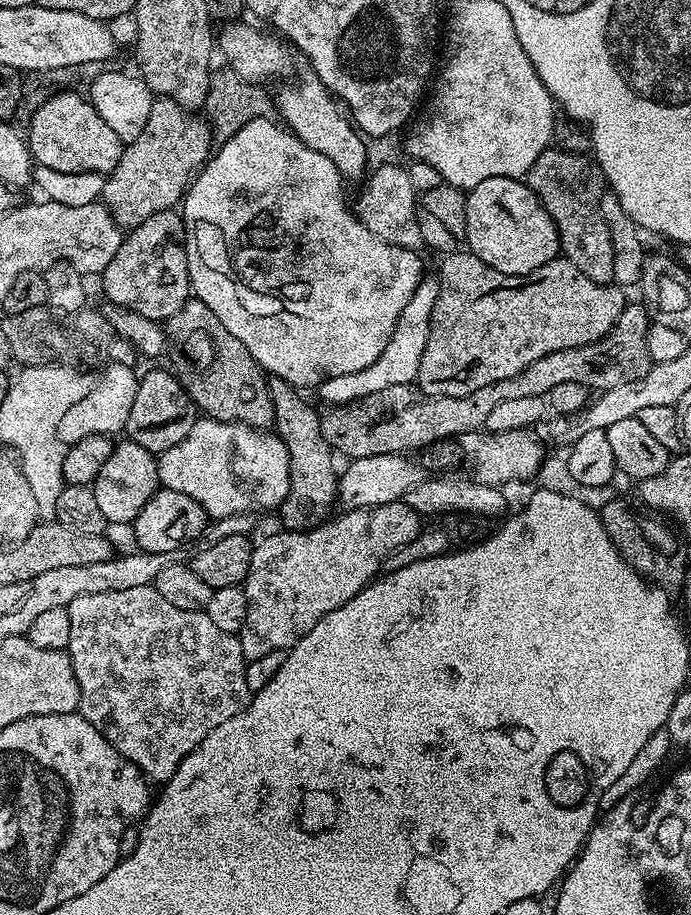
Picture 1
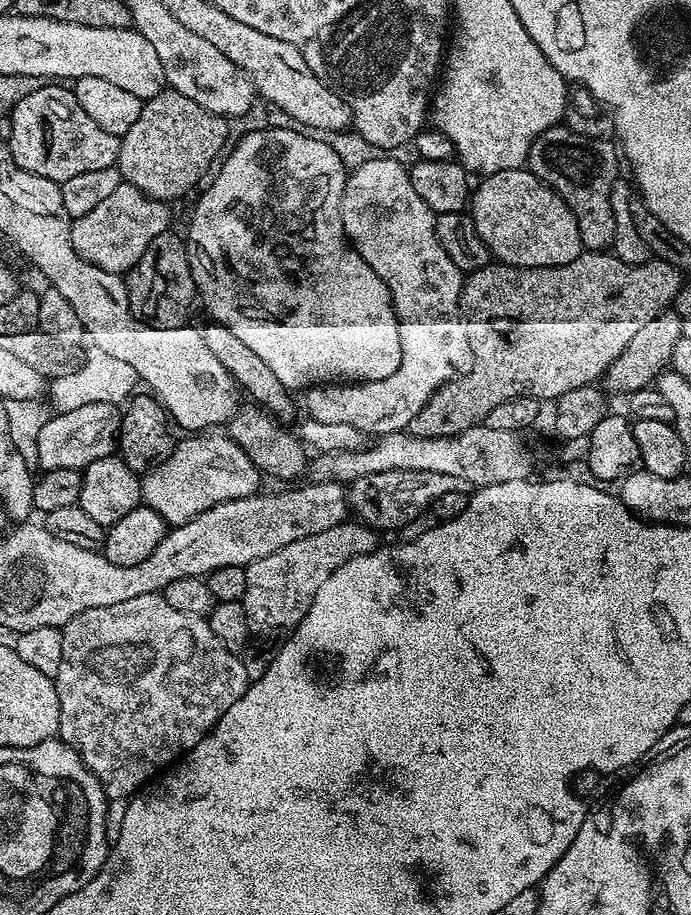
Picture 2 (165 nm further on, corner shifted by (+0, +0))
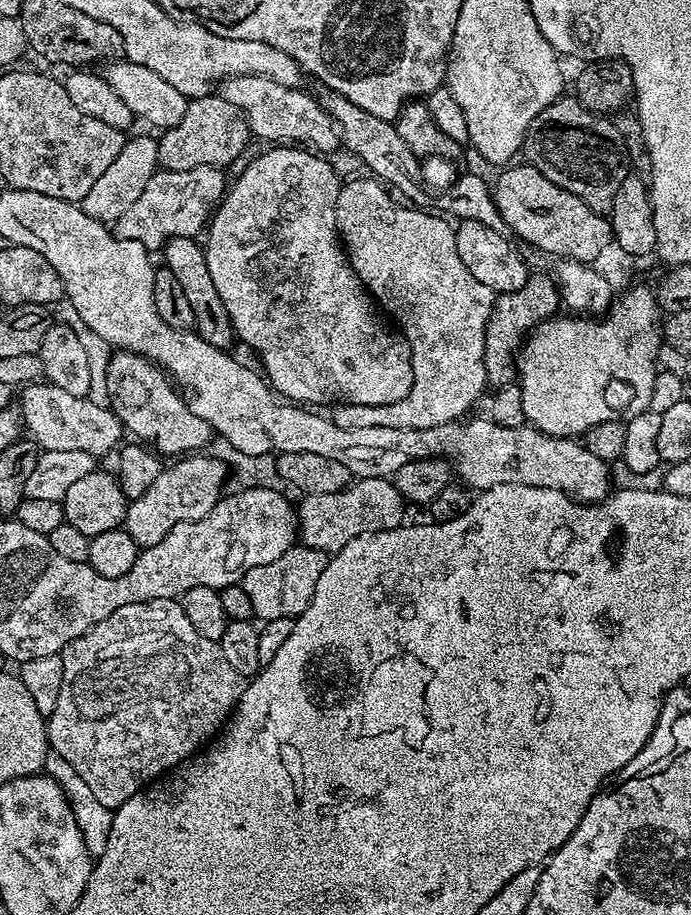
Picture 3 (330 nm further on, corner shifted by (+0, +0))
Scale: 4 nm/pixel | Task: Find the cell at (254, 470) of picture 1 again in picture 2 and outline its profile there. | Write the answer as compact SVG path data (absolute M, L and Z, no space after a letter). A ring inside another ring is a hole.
M188 434L177 443L176 449L157 468L143 477L140 485L140 494L143 503L149 508L153 508L169 526L184 524L188 520L194 519L198 514L218 506L222 502L230 502L234 498L246 498L257 495L256 488L262 481L262 473L256 468L254 462L227 435L221 434Z

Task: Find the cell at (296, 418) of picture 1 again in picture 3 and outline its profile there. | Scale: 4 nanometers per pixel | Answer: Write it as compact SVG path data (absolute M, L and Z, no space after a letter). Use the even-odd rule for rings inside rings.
M175 236L164 243L162 255L164 255L163 267L168 268L170 274L174 274L178 286L182 286L182 294L186 297L186 302L194 314L195 332L203 340L210 342L210 346L225 350L231 349L232 340L235 341L237 335L232 329L230 314L226 314L226 306L222 306L222 298L218 298L218 289L215 288L210 278L203 243L191 236Z

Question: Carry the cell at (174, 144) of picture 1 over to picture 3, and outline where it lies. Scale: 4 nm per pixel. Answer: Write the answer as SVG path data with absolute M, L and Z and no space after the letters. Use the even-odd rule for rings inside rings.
M218 94L197 96L189 99L182 122L159 133L156 149L159 167L166 172L194 170L194 166L210 166L223 169L224 164L232 164L244 152L250 141L248 121L226 98Z

